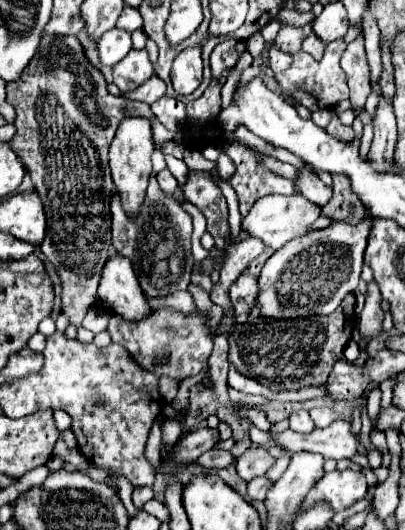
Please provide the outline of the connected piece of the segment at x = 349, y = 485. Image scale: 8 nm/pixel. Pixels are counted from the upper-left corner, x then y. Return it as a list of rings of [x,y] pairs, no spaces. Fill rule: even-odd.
[[[334,470],[324,474],[324,478],[310,490],[308,498],[304,500],[304,510],[314,506],[316,502],[328,502],[336,512],[356,504],[366,496],[366,478],[362,472],[356,470]]]

